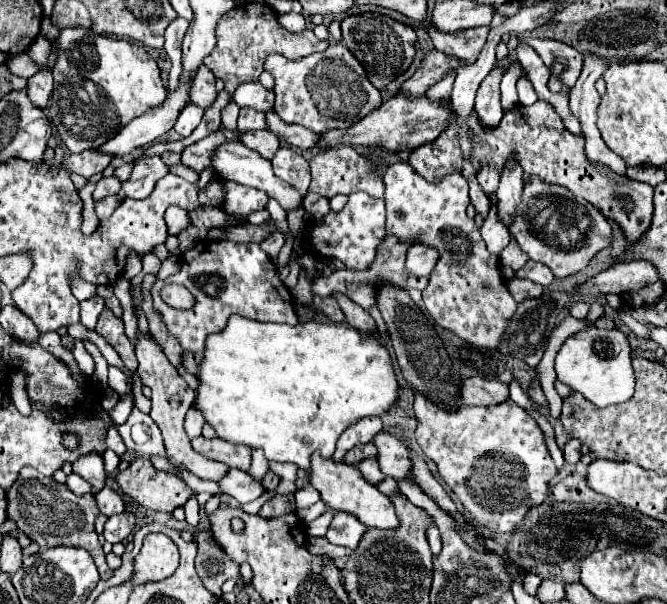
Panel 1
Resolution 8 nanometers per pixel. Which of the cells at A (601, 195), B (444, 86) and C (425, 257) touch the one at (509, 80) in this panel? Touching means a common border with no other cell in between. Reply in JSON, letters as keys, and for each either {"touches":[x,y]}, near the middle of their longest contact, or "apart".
{"A":{"touches":[510,109]},"B":"apart","C":"apart"}

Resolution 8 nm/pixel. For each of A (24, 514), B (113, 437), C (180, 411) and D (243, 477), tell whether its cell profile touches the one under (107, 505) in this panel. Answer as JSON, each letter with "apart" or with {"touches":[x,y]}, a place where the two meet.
{"A":{"touches":[96,503]},"B":"apart","C":"apart","D":"apart"}

